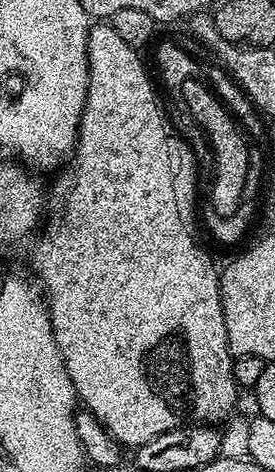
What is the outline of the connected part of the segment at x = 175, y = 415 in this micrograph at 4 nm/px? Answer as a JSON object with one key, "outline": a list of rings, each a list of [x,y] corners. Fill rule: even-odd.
{"outline":[[[97,24],[90,29],[89,95],[85,101],[81,126],[77,129],[77,144],[71,155],[73,167],[69,170],[65,191],[57,202],[57,215],[46,224],[41,238],[34,240],[33,251],[29,254],[34,272],[41,277],[40,285],[49,308],[55,344],[59,344],[67,376],[71,376],[71,384],[80,405],[98,418],[104,424],[105,431],[125,448],[146,446],[168,430],[186,425],[187,419],[193,424],[221,424],[217,422],[223,421],[232,412],[239,393],[237,381],[233,378],[235,358],[229,353],[227,324],[223,320],[219,270],[218,267],[213,267],[204,245],[200,241],[189,242],[189,238],[185,238],[185,230],[181,230],[181,222],[177,222],[177,206],[173,206],[173,182],[169,182],[169,154],[165,154],[165,134],[161,134],[161,118],[157,118],[157,109],[161,106],[153,106],[153,102],[159,97],[159,90],[153,87],[149,70],[137,54],[140,54],[138,47],[125,43],[119,32],[115,32],[113,25]]]}

